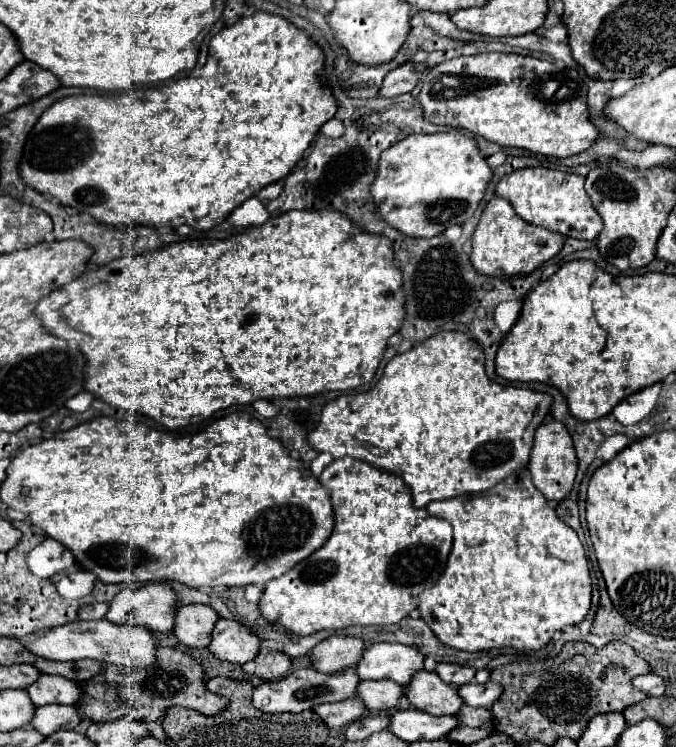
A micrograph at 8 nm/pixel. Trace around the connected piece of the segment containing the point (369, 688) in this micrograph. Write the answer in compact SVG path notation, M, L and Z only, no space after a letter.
M381 679L381 681L363 681L359 685L357 697L361 697L365 701L365 705L371 713L377 713L377 711L389 711L389 709L397 707L403 699L403 693L405 693L403 685Z

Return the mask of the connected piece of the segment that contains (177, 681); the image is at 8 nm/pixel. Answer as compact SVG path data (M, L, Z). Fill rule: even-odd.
M159 647L157 657L159 657L159 661L147 669L135 669L135 667L125 667L125 665L107 665L103 675L97 675L93 681L83 683L83 689L87 691L85 701L79 703L79 709L83 709L83 717L91 719L91 721L109 721L109 719L117 719L117 717L133 717L139 721L157 721L157 719L163 719L165 709L171 705L183 705L189 709L197 709L203 715L217 715L227 709L229 701L207 689L205 679L203 679L205 677L203 665L197 659L193 659L191 655L183 653L177 647ZM101 683L105 685L105 687L101 687L103 689L101 697L105 699L103 705L99 705L101 699L89 695L89 693L93 693L93 687L101 685ZM109 689L111 689L111 695L119 695L119 699L113 699L111 705L107 705Z

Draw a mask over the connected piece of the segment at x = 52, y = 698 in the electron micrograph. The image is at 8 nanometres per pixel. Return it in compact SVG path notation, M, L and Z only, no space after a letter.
M61 675L39 677L35 685L27 687L27 693L37 707L49 704L73 705L83 697L83 689L79 682L69 681Z

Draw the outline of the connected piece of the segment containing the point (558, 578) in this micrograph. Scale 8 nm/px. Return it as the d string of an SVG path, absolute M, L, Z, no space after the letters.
M527 469L515 471L487 493L433 501L427 505L427 511L435 517L447 519L455 531L447 569L439 581L423 593L419 603L421 619L427 621L439 641L459 651L505 647L537 651L551 641L555 631L565 625L577 625L585 619L591 607L591 579L585 551L577 533L557 517L555 509L533 485Z

